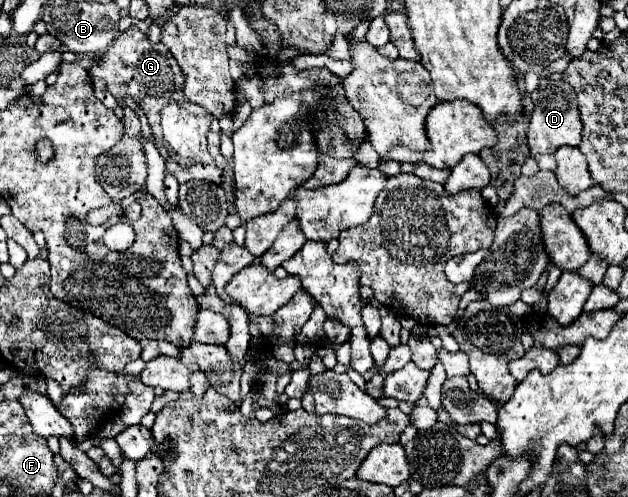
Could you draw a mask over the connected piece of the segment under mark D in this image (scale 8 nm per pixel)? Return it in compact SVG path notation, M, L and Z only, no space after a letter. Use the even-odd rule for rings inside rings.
M542 78L538 88L532 92L532 120L528 128L528 148L530 156L538 162L540 170L556 170L554 152L560 146L578 146L582 140L580 110L576 104L576 92L562 78Z

